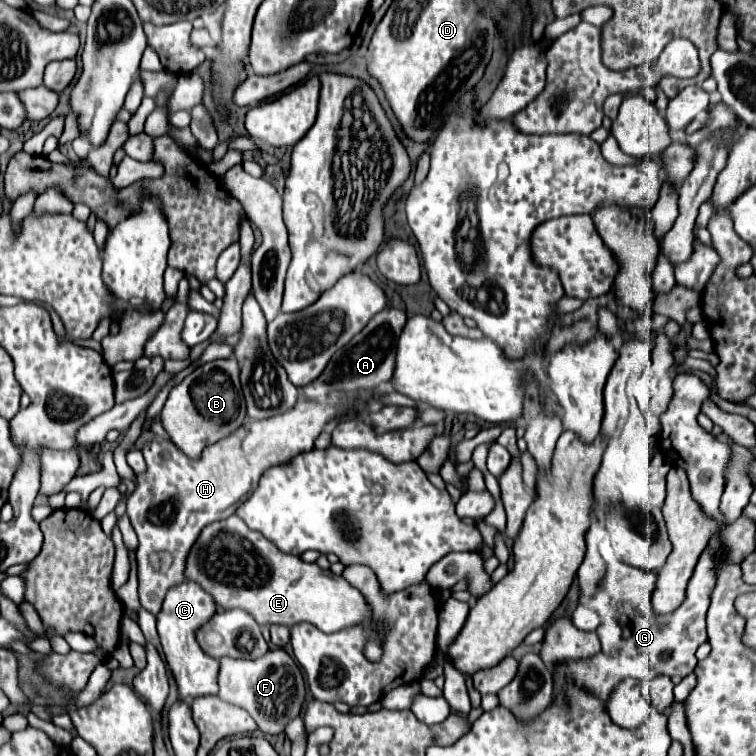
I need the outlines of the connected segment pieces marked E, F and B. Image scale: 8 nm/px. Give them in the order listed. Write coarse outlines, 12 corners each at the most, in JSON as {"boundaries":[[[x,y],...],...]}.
{"boundaries":[[[238,516],[206,526],[186,578],[258,624],[384,620],[342,576],[284,554]],[[282,648],[220,658],[218,696],[266,734],[300,716],[298,664]],[[234,358],[196,368],[160,418],[188,458],[244,424]]]}

